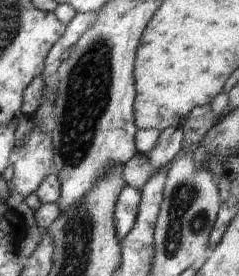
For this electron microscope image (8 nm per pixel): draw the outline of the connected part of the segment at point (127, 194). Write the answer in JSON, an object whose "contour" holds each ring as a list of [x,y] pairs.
{"contour":[[[127,185],[121,192],[114,210],[114,227],[122,241],[133,229],[141,200],[141,191]]]}

